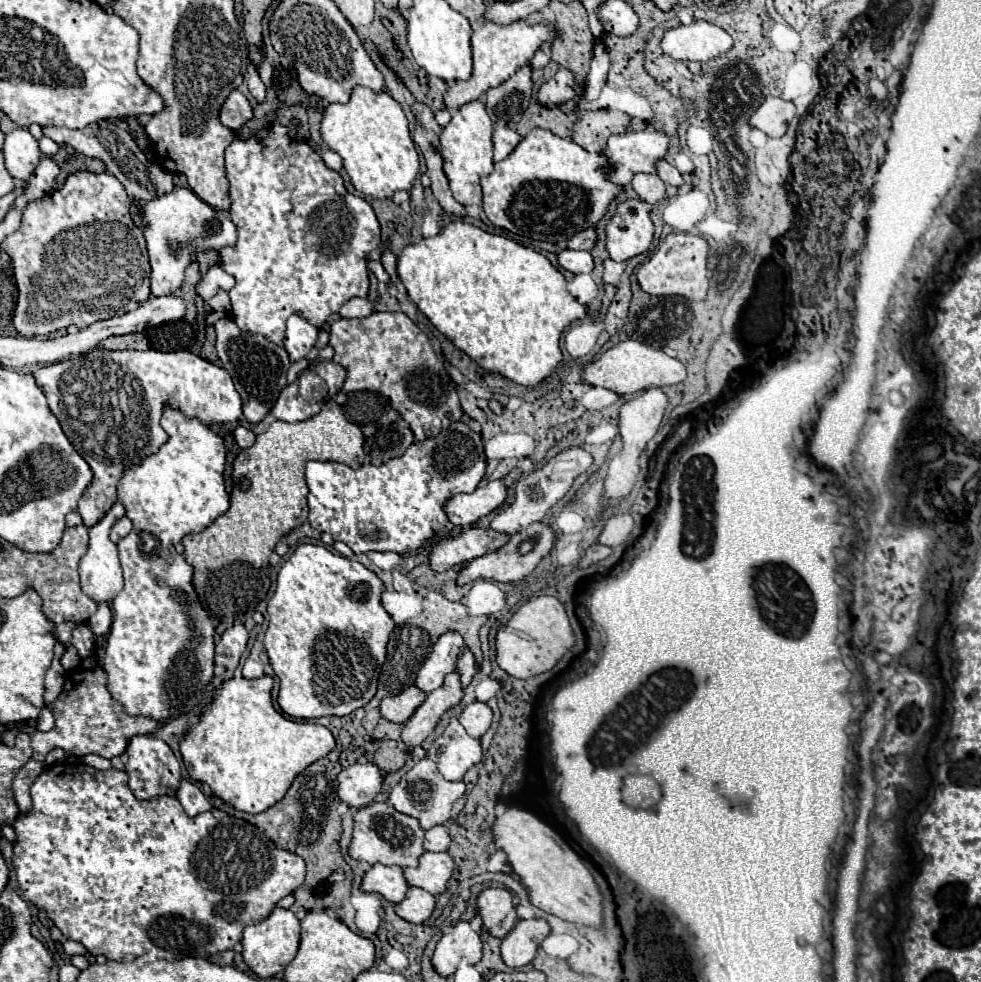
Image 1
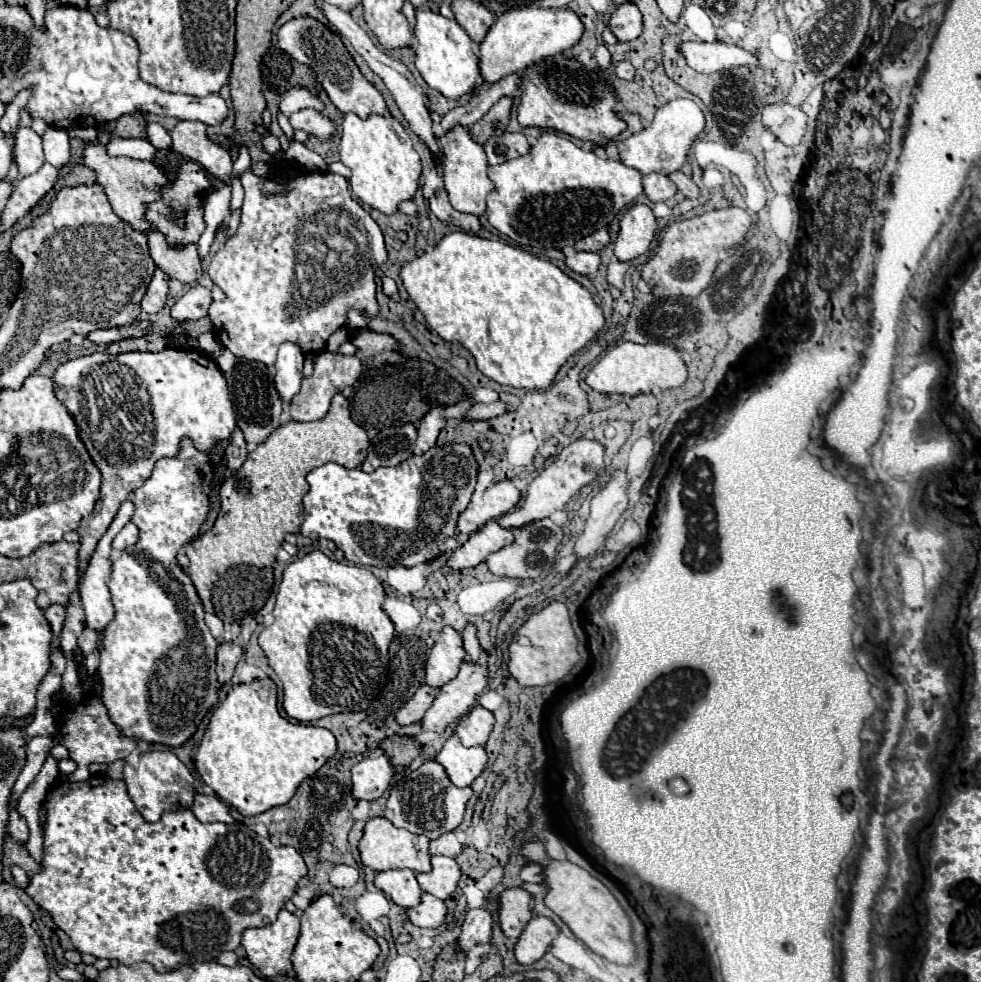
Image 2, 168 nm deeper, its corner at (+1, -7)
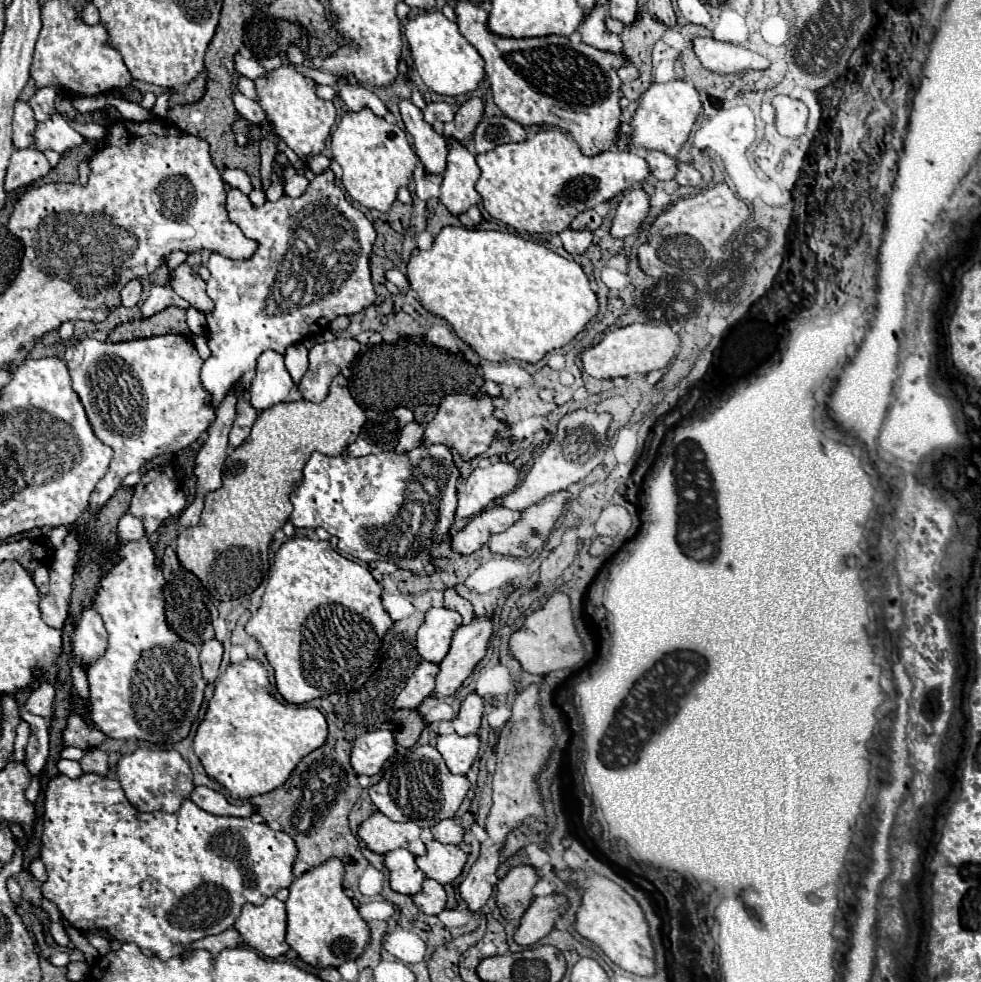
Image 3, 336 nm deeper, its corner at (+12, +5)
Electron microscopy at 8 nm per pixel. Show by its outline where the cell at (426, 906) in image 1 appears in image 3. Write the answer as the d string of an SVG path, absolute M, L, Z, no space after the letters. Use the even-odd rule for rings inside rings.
M426 879L422 891L414 895L414 901L426 915L438 915L446 907L446 891L434 879Z

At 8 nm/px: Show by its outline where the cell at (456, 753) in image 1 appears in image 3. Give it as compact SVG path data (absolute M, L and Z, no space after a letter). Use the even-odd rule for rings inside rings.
M450 733L450 735L438 737L436 749L442 753L442 757L452 773L466 775L478 755L480 741L476 735L460 737L458 733Z

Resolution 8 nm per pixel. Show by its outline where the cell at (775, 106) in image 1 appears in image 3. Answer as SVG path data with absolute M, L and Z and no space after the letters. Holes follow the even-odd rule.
M778 95L772 101L776 109L776 127L778 133L784 137L798 137L806 131L806 119L808 119L808 107L792 97Z

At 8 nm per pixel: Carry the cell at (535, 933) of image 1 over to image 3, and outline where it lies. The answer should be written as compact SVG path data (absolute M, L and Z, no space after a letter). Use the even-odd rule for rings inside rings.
M546 895L536 897L534 903L528 907L526 915L520 919L520 927L514 935L518 945L534 945L542 937L546 937L554 929L554 921L568 909L566 895Z

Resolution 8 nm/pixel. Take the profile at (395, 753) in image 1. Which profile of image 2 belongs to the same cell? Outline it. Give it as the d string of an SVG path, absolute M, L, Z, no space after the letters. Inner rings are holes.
M393 735L389 739L383 739L379 747L381 751L385 751L385 755L389 755L395 767L409 765L421 751L421 747L411 737L405 737L405 735Z

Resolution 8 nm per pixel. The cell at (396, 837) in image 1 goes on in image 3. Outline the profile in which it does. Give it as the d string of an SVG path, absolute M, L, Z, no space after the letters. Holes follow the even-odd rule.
M378 811L362 823L358 835L360 839L366 841L368 849L376 853L388 853L398 847L404 847L414 855L426 855L426 847L420 839L420 831L422 829L414 821L396 823Z

